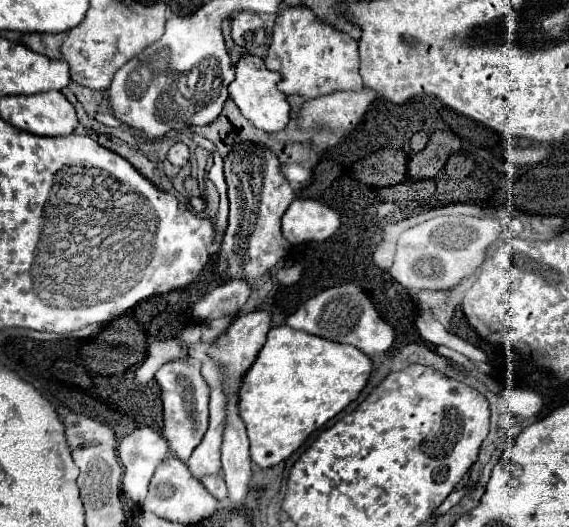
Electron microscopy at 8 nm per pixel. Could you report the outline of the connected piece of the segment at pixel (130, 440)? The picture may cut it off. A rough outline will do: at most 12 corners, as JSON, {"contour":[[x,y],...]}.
{"contour":[[137,428],[117,448],[123,494],[141,504],[167,440]]}

